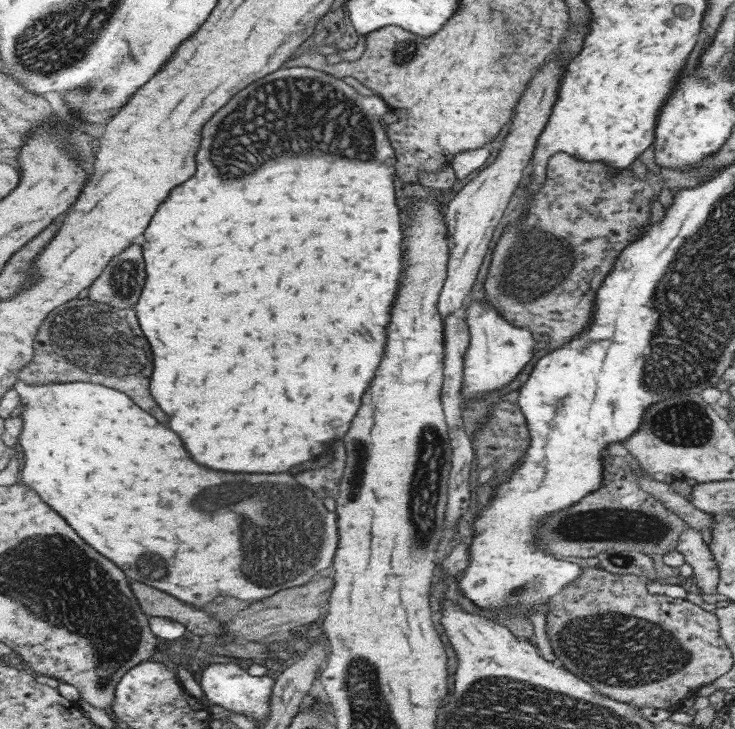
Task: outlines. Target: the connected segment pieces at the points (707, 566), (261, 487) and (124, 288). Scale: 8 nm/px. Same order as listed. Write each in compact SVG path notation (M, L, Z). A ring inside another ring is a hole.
M688 527L681 532L674 550L680 552L684 563L692 568L694 578L691 579L691 587L700 593L715 594L719 571L701 534L695 528Z
M23 380L15 382L13 389L21 396L23 411L20 418L23 420L19 442L24 452L25 462L21 471L22 482L45 496L47 504L53 504L53 510L61 512L97 552L109 556L117 566L125 568L133 580L145 580L145 584L157 584L159 590L177 596L179 600L187 602L197 608L207 606L211 600L223 594L231 594L242 600L263 601L279 591L297 588L309 584L310 580L317 580L321 572L329 572L334 568L333 563L337 556L341 542L341 531L338 514L333 514L325 508L325 504L317 494L307 490L305 485L299 484L291 474L233 474L233 472L215 472L207 470L193 462L189 452L183 446L183 440L163 426L155 416L141 410L127 394L102 384L72 382L51 384L29 384Z
M141 240L116 256L103 274L88 289L89 300L109 305L119 311L133 308L145 286L145 260Z

